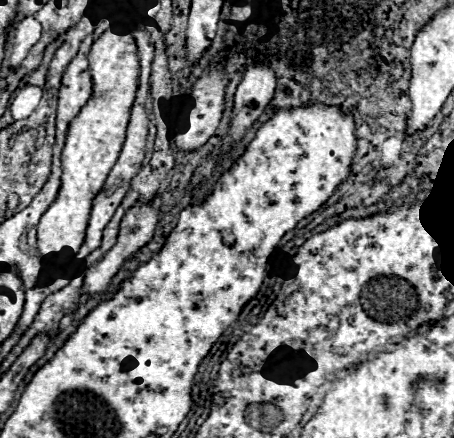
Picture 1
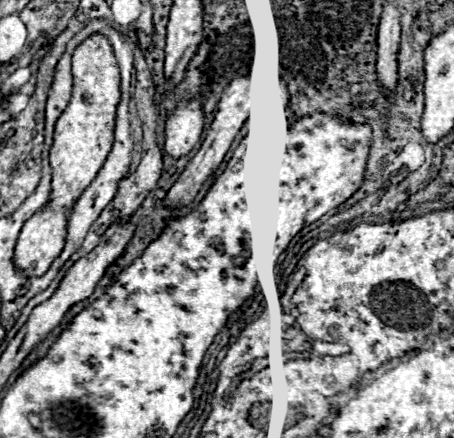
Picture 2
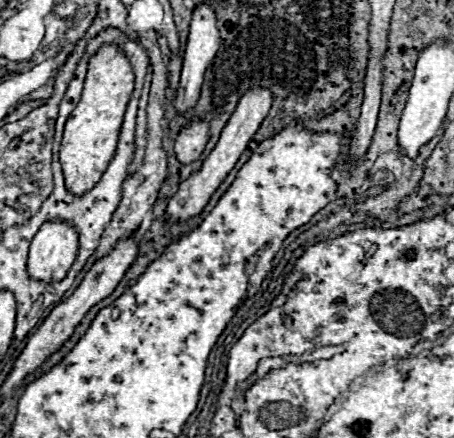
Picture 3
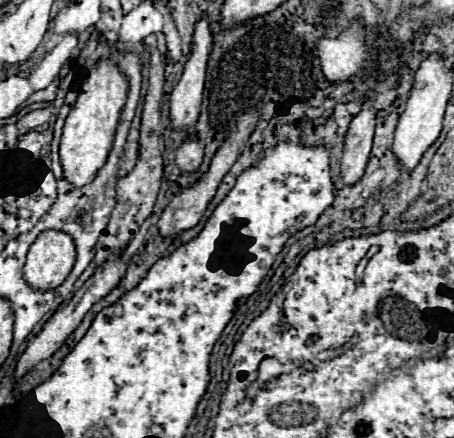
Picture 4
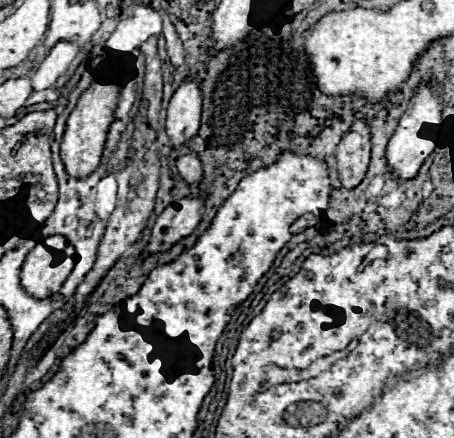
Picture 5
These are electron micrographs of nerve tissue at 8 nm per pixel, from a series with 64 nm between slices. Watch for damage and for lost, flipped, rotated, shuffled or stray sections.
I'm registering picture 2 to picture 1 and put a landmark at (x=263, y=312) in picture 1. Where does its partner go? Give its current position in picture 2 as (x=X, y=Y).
(x=258, y=312)

